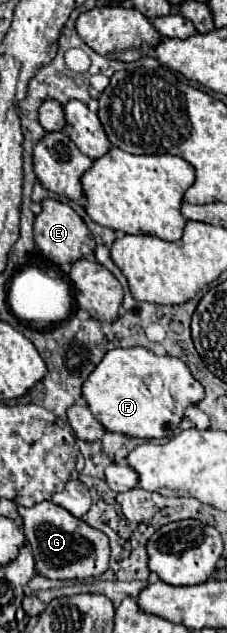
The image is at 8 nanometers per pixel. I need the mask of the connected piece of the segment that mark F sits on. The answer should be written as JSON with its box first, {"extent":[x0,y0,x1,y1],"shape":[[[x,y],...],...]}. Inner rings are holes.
{"extent":[82,347,204,439],"shape":[[[132,347],[108,351],[82,385],[82,397],[106,431],[142,439],[164,439],[176,431],[184,411],[202,401],[204,389],[182,359],[158,357],[144,347]]]}

